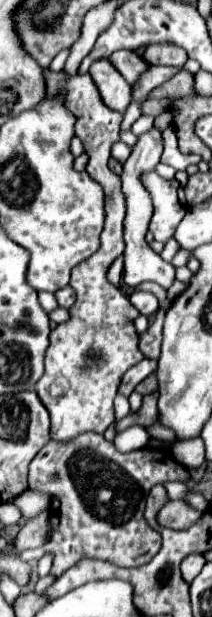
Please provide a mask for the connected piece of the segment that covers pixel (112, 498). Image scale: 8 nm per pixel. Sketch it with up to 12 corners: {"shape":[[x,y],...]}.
{"shape":[[102,434],[48,442],[50,576],[82,558],[148,564],[152,486],[186,482],[164,450],[122,454]]}

